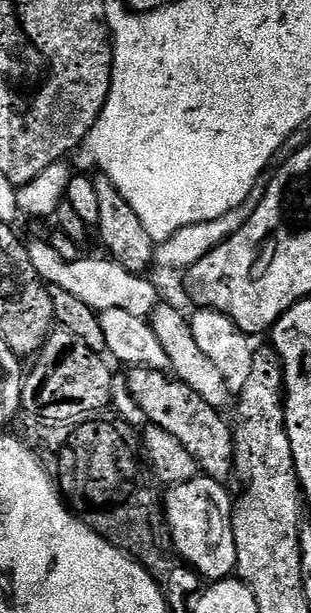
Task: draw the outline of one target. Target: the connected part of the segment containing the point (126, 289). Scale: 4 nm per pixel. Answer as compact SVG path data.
M41 240L35 241L34 244L30 243L28 249L31 266L35 266L35 270L46 285L67 290L67 294L75 294L79 302L87 302L87 306L91 306L98 314L107 310L127 310L127 314L149 318L159 305L156 286L151 281L145 280L149 278L127 271L112 258L97 260L94 264L85 264L86 262L72 264L59 258L59 254L55 254L52 243L45 241L44 244Z

